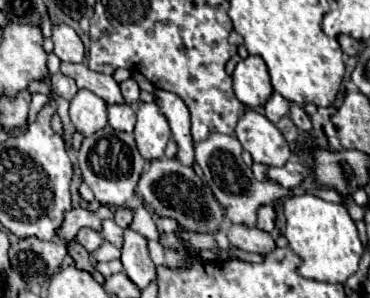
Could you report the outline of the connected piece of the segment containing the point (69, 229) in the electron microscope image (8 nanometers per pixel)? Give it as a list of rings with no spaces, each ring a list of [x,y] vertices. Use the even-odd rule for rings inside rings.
[[[102,206],[102,208],[100,208],[98,212],[94,212],[94,214],[86,212],[84,208],[72,208],[72,210],[68,210],[68,212],[64,214],[64,222],[62,222],[62,226],[58,228],[56,236],[58,236],[60,240],[64,240],[64,242],[70,242],[70,240],[76,238],[76,234],[78,234],[80,228],[88,226],[88,228],[100,230],[102,220],[112,218],[112,216],[114,216],[114,214],[112,214],[106,206]]]

